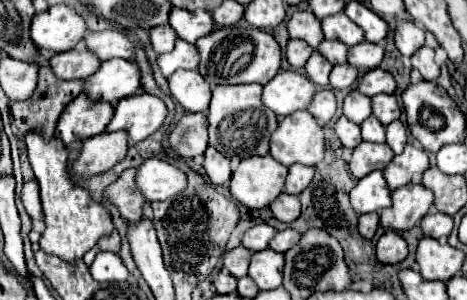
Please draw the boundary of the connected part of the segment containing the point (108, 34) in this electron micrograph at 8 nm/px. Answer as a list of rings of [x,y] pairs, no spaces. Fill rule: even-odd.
[[[121,30],[91,32],[91,34],[85,36],[85,44],[101,60],[111,60],[111,58],[127,58],[127,60],[131,60],[133,54],[135,54],[133,42]]]

